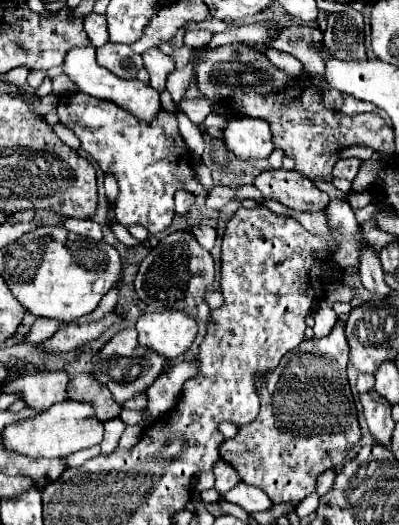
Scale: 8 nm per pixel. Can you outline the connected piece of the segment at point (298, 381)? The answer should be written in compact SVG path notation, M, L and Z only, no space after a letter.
M338 321L328 337L302 341L296 349L288 351L282 357L280 365L268 377L258 381L258 393L262 401L258 417L252 423L240 427L236 437L220 445L220 457L232 463L240 479L246 485L262 489L274 503L292 501L294 505L298 505L304 497L314 493L316 477L326 469L340 467L346 453L360 441L358 415L346 379L348 351L350 349L344 335L344 321Z

